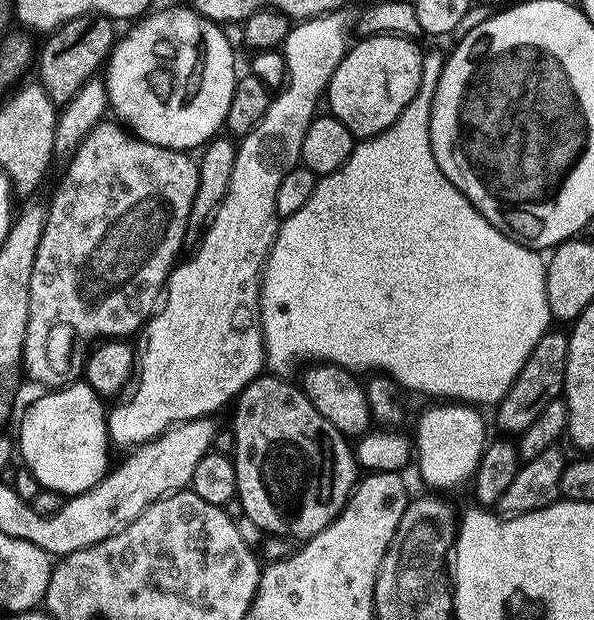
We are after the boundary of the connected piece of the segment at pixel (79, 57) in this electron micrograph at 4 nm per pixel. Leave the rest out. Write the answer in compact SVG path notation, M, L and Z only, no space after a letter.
M100 16L88 18L76 18L70 22L64 22L58 30L52 31L49 38L39 50L39 70L41 66L41 78L39 85L45 89L47 96L58 108L64 108L71 104L84 86L92 81L101 68L108 63L113 47L119 41L118 27L113 19Z

